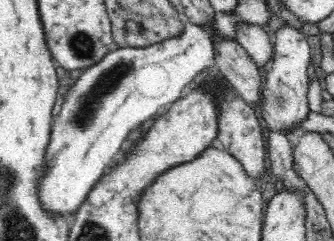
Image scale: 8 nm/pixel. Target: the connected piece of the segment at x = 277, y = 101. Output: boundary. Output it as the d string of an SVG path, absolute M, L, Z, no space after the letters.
M292 27L276 29L274 39L274 59L272 69L266 75L263 87L262 116L270 129L283 133L298 128L310 113L308 108L308 65L310 65L310 45L305 31Z

